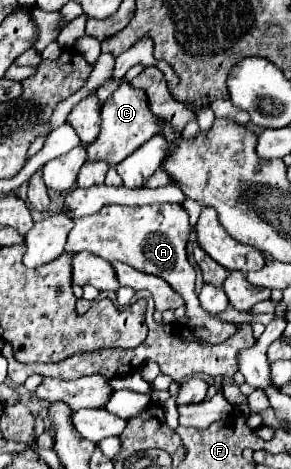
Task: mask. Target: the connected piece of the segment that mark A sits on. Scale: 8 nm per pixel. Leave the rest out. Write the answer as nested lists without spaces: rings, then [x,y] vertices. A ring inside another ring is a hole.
[[[153,203],[141,207],[125,207],[125,205],[105,205],[99,213],[81,217],[75,221],[75,227],[69,231],[65,251],[79,253],[89,251],[103,257],[109,263],[121,261],[131,265],[133,269],[161,275],[183,299],[189,317],[189,327],[197,339],[203,343],[221,343],[231,333],[235,333],[233,323],[225,323],[205,313],[199,305],[195,293],[195,269],[187,259],[187,239],[191,233],[189,215],[183,205],[177,203]]]

